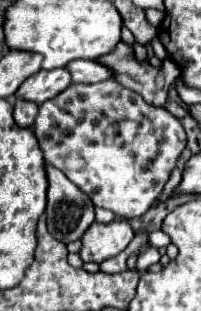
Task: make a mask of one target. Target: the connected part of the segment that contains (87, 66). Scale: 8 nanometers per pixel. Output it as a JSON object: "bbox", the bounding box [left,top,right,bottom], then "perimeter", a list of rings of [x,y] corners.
{"bbox":[66,61,112,83],"perimeter":[[[70,61],[66,69],[70,69],[72,83],[98,83],[112,77],[110,69],[96,61]]]}

